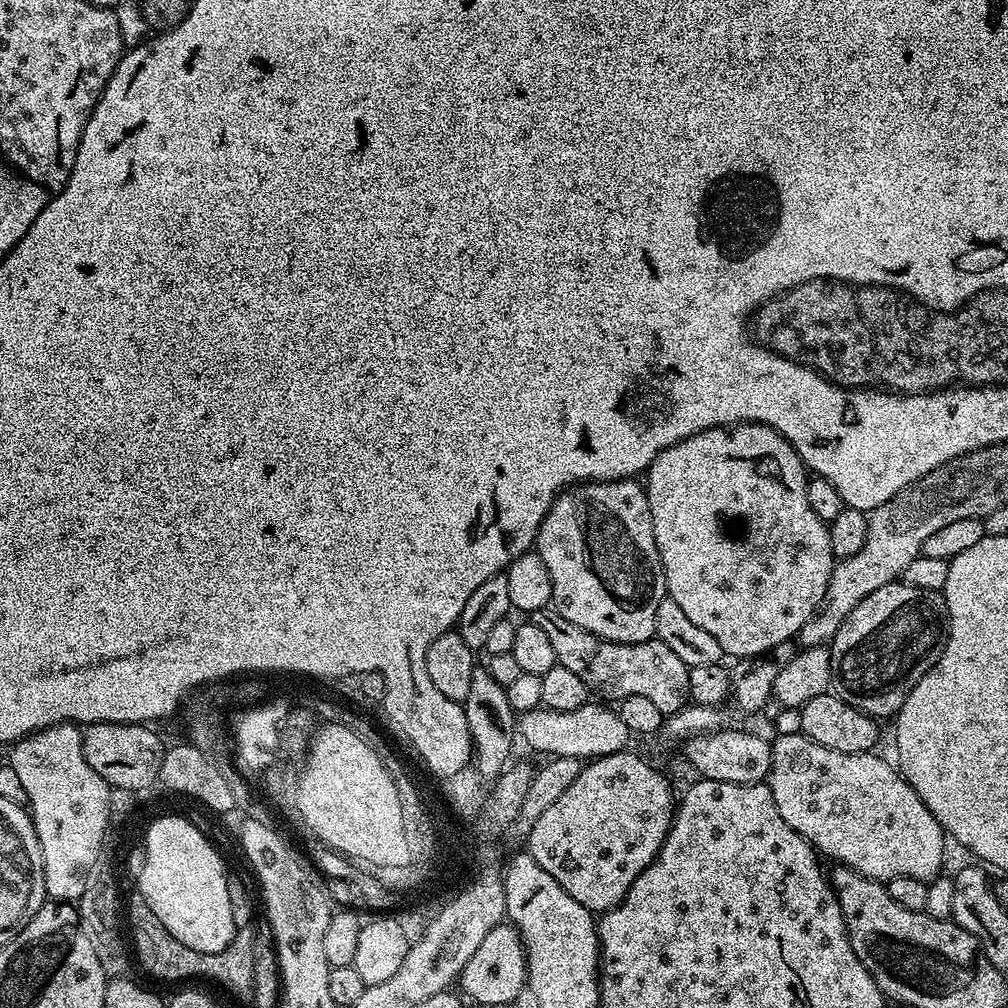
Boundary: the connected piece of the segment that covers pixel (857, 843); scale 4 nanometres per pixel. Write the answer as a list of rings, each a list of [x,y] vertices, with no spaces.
[[[804,733],[776,736],[771,741],[771,746],[772,766],[770,771],[768,771],[766,783],[771,790],[771,794],[774,795],[774,802],[777,803],[778,812],[782,818],[786,820],[786,824],[796,833],[802,834],[802,836],[808,840],[808,843],[823,857],[827,858],[828,856],[836,860],[834,861],[835,863],[843,867],[852,868],[855,872],[863,874],[864,877],[868,877],[871,880],[883,884],[888,883],[890,878],[896,877],[918,878],[925,882],[931,882],[935,880],[937,876],[941,875],[943,871],[942,864],[944,862],[944,840],[946,841],[944,828],[938,820],[930,814],[929,808],[918,798],[917,792],[906,783],[893,763],[891,765],[884,759],[876,756],[877,753],[874,752],[843,754],[842,751],[830,750],[829,747],[819,746],[808,736],[804,735]]]

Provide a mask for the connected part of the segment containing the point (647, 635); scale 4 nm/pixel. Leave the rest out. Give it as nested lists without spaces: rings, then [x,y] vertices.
[[[639,479],[581,482],[556,497],[536,532],[534,551],[546,562],[552,583],[552,603],[566,622],[582,626],[590,634],[619,644],[637,644],[653,639],[658,602],[666,598],[660,551],[654,542],[648,493]]]

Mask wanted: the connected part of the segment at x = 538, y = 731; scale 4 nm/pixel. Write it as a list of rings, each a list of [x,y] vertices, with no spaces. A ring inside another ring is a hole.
[[[589,702],[576,710],[550,711],[543,706],[523,712],[517,719],[517,731],[523,740],[544,756],[578,757],[590,760],[625,751],[632,733],[615,709],[600,702]]]

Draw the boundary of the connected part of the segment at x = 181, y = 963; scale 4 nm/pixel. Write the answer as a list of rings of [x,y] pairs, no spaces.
[[[136,904],[136,908],[127,905],[127,915],[132,919],[132,928],[136,931],[136,948],[134,944],[134,956],[140,959],[140,964],[153,976],[156,980],[184,980],[180,982],[204,982],[200,980],[213,980],[216,984],[221,984],[228,992],[233,992],[236,996],[247,997],[252,991],[252,983],[254,982],[254,953],[252,952],[252,931],[251,927],[241,928],[237,931],[236,937],[230,942],[230,946],[224,952],[218,954],[202,954],[198,950],[190,950],[190,946],[182,946],[182,942],[178,942],[178,938],[174,938],[174,934],[170,934],[170,930],[166,930],[162,926],[162,922],[158,922],[158,918],[154,915],[154,910],[144,908],[144,904]]]

